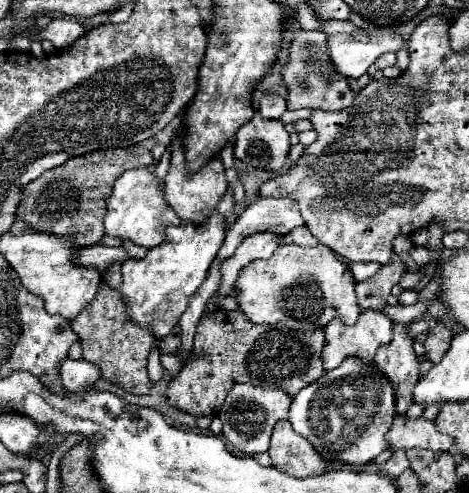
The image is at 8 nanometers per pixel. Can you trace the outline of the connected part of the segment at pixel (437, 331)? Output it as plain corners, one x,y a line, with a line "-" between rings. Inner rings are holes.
438,321
435,327
427,333
427,341
425,341
425,353
429,361
433,363
441,361
441,357
451,345
451,339
453,339
453,329
447,327
442,321

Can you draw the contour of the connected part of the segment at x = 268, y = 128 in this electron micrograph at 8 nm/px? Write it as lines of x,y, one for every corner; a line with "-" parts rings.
259,111
235,135
237,159
271,173
285,165
289,147
289,133
283,123
279,119
263,119

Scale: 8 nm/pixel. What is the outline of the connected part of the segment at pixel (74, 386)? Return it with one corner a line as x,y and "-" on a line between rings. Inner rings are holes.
65,359
61,363
61,381
69,393
79,393
83,387
93,385
101,377
101,371
95,363
87,363
85,359

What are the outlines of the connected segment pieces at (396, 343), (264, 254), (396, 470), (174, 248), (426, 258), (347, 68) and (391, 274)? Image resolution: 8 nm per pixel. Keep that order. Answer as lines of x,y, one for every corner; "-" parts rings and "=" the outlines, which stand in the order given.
393,323
391,343
379,347
375,365
391,379
397,395
397,413
407,413
411,405
411,391
419,381
419,359
413,351
413,337
409,325
=
253,233
253,235
249,235
237,247
237,251
223,263
223,283
221,283
219,291
215,293
215,297
207,303
205,311
209,313
209,311
217,309
215,301
219,295
233,295
233,283
235,283
241,267
245,267
253,259
269,259
277,247
279,247
279,235
275,235
275,233
=
395,451
383,465
381,465
381,471
385,473
385,475
389,475
389,477
399,477
405,469
409,467
409,461
407,461
407,457
405,457
405,451
=
215,209
201,225
183,223
181,227
167,227
163,245
149,249
143,259
127,259
123,263
123,285
119,291
127,301
131,321
153,329
155,337
167,337
187,309
189,297
207,279
209,265
225,243
225,233
227,221
=
413,247
413,249
411,249
411,257
413,257
413,259
415,259
415,263
421,267
421,271
425,269
425,265
427,265
427,263
431,263
431,261
433,261
433,263
437,263
437,259
433,259
433,257
431,257
431,253
429,253
425,247
=
365,27
353,35
327,37
331,61
343,77
361,77
381,53
395,53
403,43
395,27
=
393,255
393,257
395,259
387,265
383,265
377,275
373,275
371,279
367,279
363,283
357,283
357,299
359,299
359,307
363,311
387,307
391,287
395,283
399,283
401,275
405,273
405,263
397,255

